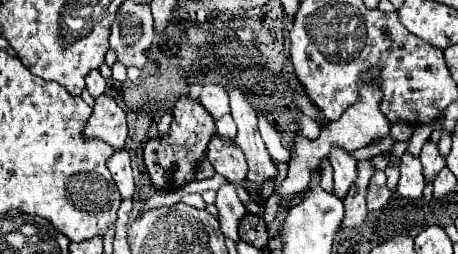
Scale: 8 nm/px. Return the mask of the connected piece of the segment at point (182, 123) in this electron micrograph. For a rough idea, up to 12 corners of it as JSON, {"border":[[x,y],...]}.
{"border":[[181,96],[165,136],[143,146],[157,192],[183,188],[215,134],[198,100]]}

